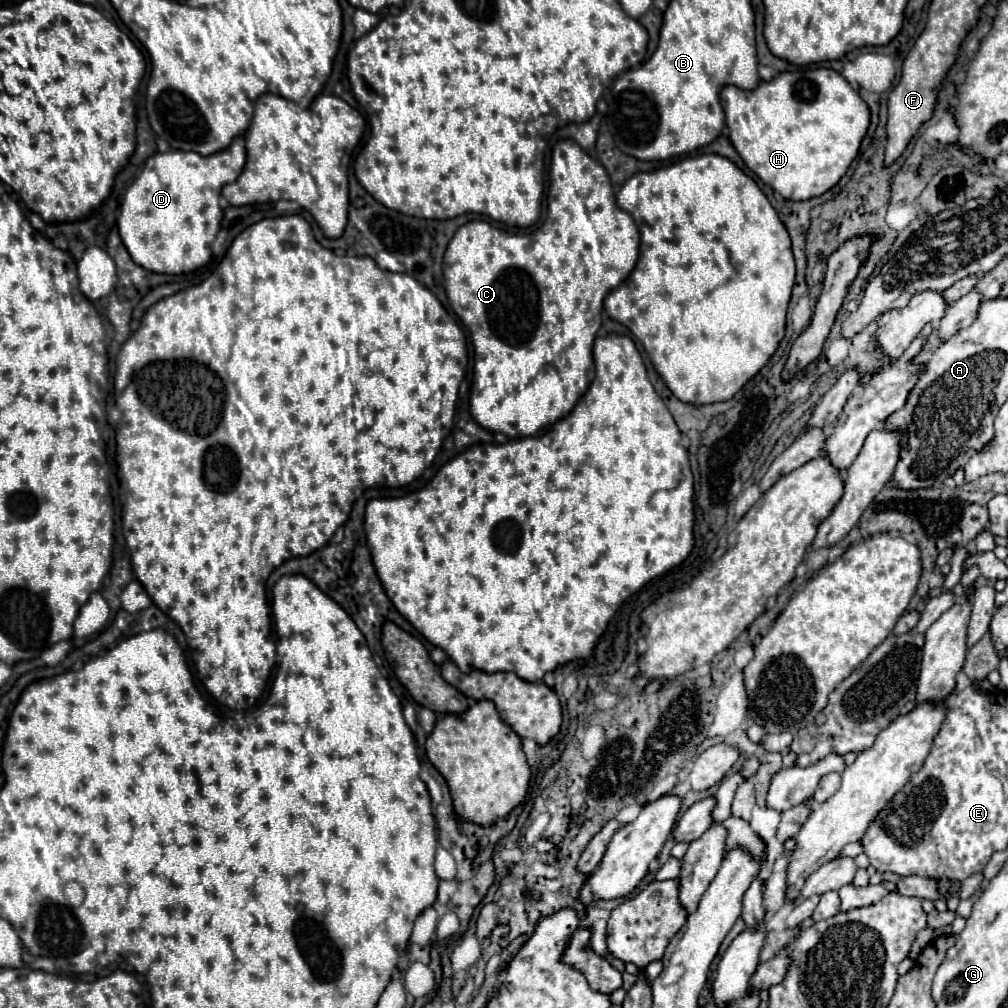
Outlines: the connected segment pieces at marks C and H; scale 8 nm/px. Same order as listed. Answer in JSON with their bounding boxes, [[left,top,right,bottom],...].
[[444,140,640,438],[720,68,870,200]]

